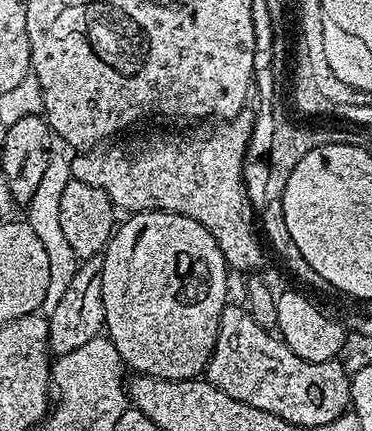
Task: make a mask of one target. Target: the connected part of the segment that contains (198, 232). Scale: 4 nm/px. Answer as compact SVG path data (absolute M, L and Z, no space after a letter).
M135 212L116 225L101 261L101 297L105 311L104 331L119 350L122 361L134 373L160 380L192 380L209 367L209 359L217 341L221 311L227 306L231 269L223 254L191 218L166 212Z

